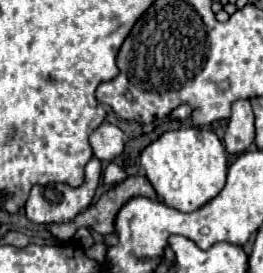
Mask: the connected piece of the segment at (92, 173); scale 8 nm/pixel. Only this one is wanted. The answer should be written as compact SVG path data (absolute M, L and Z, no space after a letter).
M92 158L86 164L86 182L80 188L72 188L68 184L32 186L24 206L28 220L34 224L72 222L92 202L100 174L100 160Z

